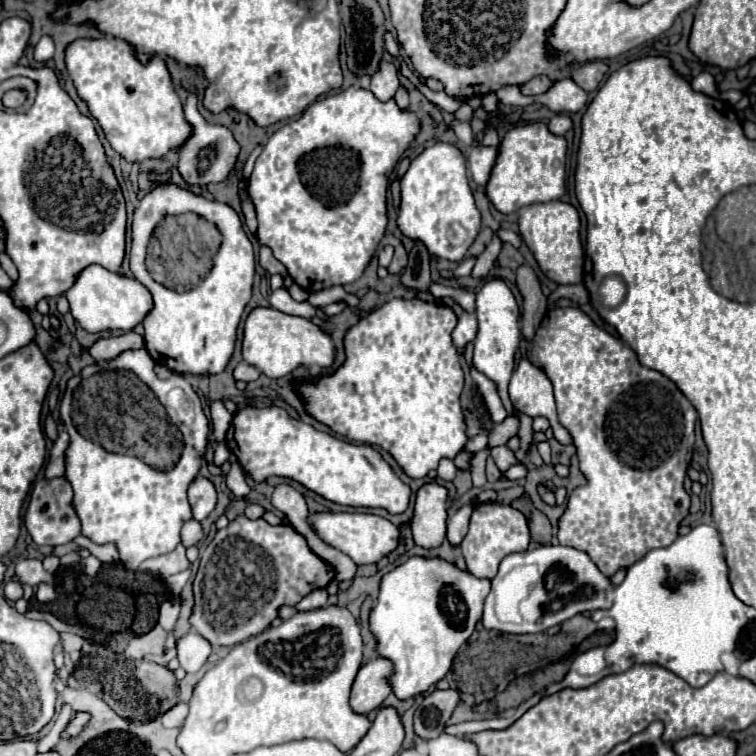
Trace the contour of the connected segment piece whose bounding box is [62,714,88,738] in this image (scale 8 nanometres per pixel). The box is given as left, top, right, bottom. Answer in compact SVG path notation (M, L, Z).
M78 714L72 722L70 722L70 726L62 732L62 738L72 738L72 736L76 736L76 734L80 734L80 730L82 730L82 726L88 722L88 714Z

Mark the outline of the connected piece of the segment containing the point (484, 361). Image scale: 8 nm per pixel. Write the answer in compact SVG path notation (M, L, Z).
M488 280L480 288L480 292L476 294L476 318L478 318L478 336L474 342L472 362L486 378L490 378L496 384L504 408L510 414L514 414L512 402L508 398L508 382L510 382L510 376L514 370L516 348L520 344L520 328L518 328L520 310L518 310L514 294L502 280Z

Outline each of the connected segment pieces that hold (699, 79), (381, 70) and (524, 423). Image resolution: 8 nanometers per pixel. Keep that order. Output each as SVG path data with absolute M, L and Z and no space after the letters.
M706 71L700 72L698 76L694 76L690 84L692 84L692 88L694 88L696 92L708 94L708 96L718 96L718 90L716 90L714 78L712 78L712 74L708 74Z
M382 60L382 66L378 66L378 74L372 74L372 84L370 90L372 94L386 102L394 96L394 92L398 90L400 82L398 82L398 68L394 66L394 62Z
M518 414L520 418L520 430L518 430L518 436L520 436L520 450L516 452L516 458L518 460L524 460L524 454L532 442L532 418L526 416L526 414Z

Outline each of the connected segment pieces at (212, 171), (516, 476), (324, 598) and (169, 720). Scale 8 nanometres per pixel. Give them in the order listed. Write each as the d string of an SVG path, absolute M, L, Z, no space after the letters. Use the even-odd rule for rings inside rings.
M196 91L191 92L184 106L184 112L186 112L186 120L194 126L194 134L178 150L180 152L178 172L182 174L182 178L184 178L184 182L188 186L206 186L210 182L222 182L230 174L230 170L232 170L232 166L236 162L236 156L238 156L238 144L236 144L232 132L228 128L224 128L224 126L208 124L198 111L197 101Z
M518 462L518 464L512 464L508 470L504 470L504 472L502 472L502 478L504 478L504 480L520 480L520 478L526 476L526 472L528 472L526 464Z
M322 588L322 590L312 590L306 598L302 598L296 604L296 610L306 612L306 610L314 610L314 608L324 608L326 604L328 604L328 592L326 592L326 588Z
M180 702L180 704L176 704L174 708L170 708L170 710L162 716L162 724L164 724L166 728L180 728L182 722L186 720L186 714L188 714L188 704Z

